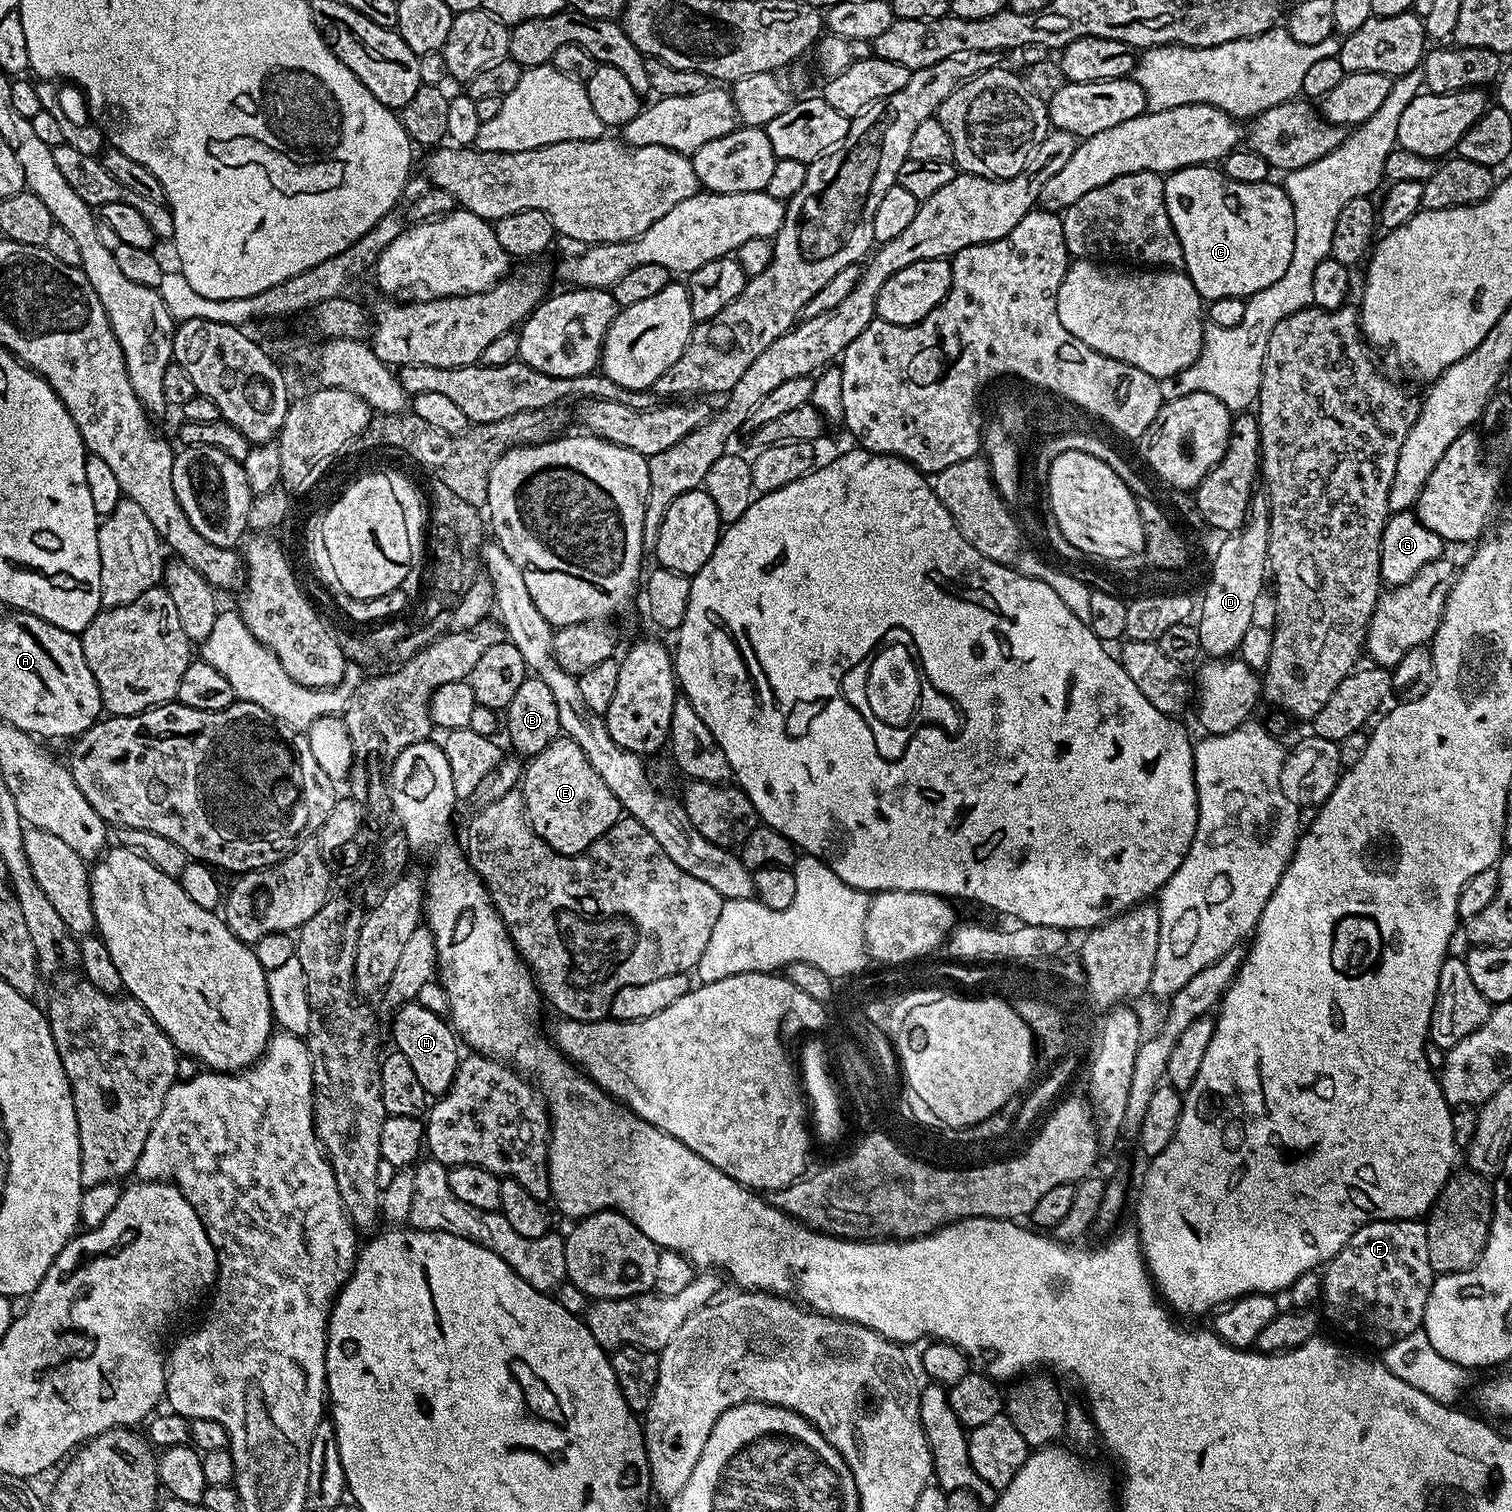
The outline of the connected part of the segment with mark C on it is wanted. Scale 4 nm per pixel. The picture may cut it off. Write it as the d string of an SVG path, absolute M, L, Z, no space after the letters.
M1202 164L1167 173L1164 182L1166 210L1178 234L1178 242L1182 242L1183 271L1187 272L1190 282L1194 282L1194 290L1198 290L1201 301L1231 296L1247 298L1258 294L1258 290L1266 290L1266 286L1274 286L1274 282L1286 274L1286 266L1290 266L1290 257L1294 255L1294 206L1283 187L1272 183L1234 182L1219 167Z

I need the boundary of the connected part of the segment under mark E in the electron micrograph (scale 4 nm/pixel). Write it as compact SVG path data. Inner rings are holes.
M561 735L546 750L527 761L522 772L522 791L524 793L524 813L528 816L528 824L538 834L538 838L546 841L554 851L564 856L577 856L585 852L610 826L614 826L622 818L622 809L618 798L602 778L598 778L598 770L590 766L590 758L582 754L582 746L566 735Z

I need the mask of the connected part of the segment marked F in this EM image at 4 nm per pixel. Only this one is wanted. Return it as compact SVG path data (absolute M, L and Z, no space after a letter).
M1423 1219L1415 1220L1371 1220L1362 1226L1346 1242L1346 1246L1333 1260L1329 1260L1322 1272L1324 1294L1322 1312L1336 1328L1348 1336L1383 1350L1402 1342L1406 1334L1421 1331L1426 1302L1430 1298L1434 1273L1430 1266L1430 1242L1428 1226Z

